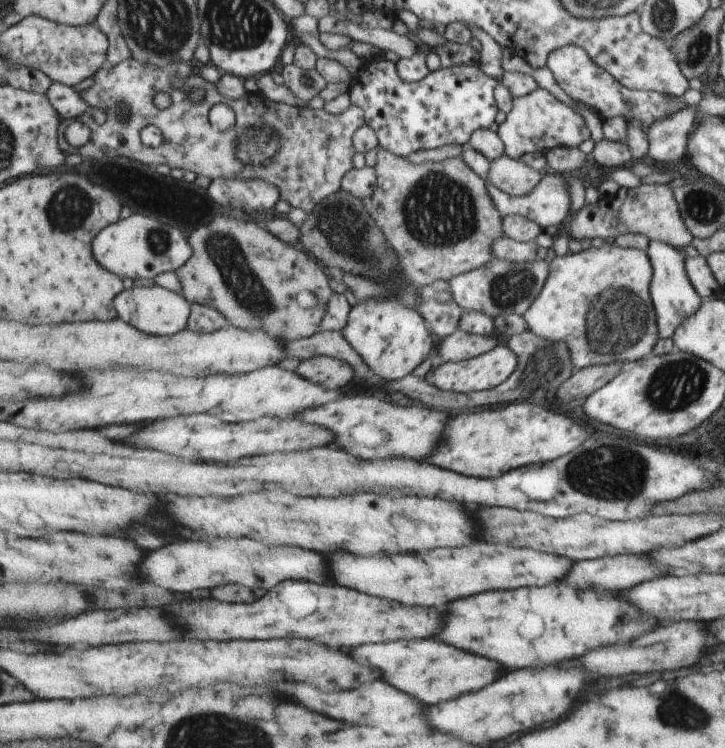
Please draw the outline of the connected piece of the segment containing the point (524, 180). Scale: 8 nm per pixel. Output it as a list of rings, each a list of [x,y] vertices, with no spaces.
[[[504,154],[489,164],[486,180],[506,194],[521,197],[528,195],[544,178],[543,172],[536,172],[524,162],[516,162]]]

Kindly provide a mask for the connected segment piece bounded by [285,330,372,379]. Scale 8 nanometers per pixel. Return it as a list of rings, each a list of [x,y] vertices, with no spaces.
[[[318,330],[311,337],[286,342],[285,352],[286,357],[297,356],[301,360],[309,359],[314,355],[343,360],[354,369],[356,379],[364,379],[372,374],[364,359],[338,331]]]

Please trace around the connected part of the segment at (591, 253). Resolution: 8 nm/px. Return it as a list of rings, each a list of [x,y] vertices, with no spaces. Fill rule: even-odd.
[[[605,243],[598,248],[595,244],[588,248],[582,249],[581,252],[566,254],[561,257],[555,257],[549,263],[549,275],[546,284],[542,287],[541,294],[530,305],[530,308],[523,314],[528,329],[538,336],[550,339],[551,341],[566,341],[569,348],[574,366],[577,369],[583,369],[589,365],[614,364],[618,361],[629,362],[643,359],[644,356],[650,356],[650,352],[654,352],[654,348],[658,348],[658,340],[662,340],[661,332],[658,332],[658,315],[657,308],[654,308],[654,301],[649,295],[651,281],[653,280],[654,268],[651,264],[649,252],[646,250],[638,250],[637,248],[620,248],[615,243]],[[602,316],[606,318],[606,344],[602,344]]]

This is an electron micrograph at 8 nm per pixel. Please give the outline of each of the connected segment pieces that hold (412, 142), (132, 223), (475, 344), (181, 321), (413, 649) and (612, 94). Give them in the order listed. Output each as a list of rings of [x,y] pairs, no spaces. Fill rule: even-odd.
[[[379,54],[361,66],[351,81],[349,96],[352,105],[364,109],[367,125],[377,132],[380,148],[407,157],[416,151],[437,149],[444,145],[462,147],[469,142],[474,131],[490,128],[499,110],[495,99],[495,88],[498,85],[495,78],[482,72],[479,64],[441,67],[427,71],[422,80],[407,83],[398,76],[395,63]]]
[[[130,214],[120,222],[106,227],[106,232],[102,232],[102,236],[98,236],[98,240],[94,242],[94,252],[106,268],[122,278],[133,280],[156,280],[164,272],[184,267],[194,256],[193,246],[180,227],[146,214]]]
[[[458,329],[450,336],[440,340],[439,353],[442,362],[458,362],[491,351],[498,346],[498,342],[494,336],[475,335]]]
[[[158,284],[135,286],[125,290],[117,298],[117,309],[120,318],[141,331],[156,336],[170,336],[185,331],[189,328],[189,322],[193,315],[193,303],[182,292],[174,292]]]
[[[398,640],[388,644],[368,644],[356,648],[352,656],[358,662],[376,666],[386,682],[426,704],[440,704],[454,700],[464,692],[476,692],[496,682],[502,674],[502,666],[498,662],[458,650],[442,640]]]
[[[578,45],[562,47],[560,50],[552,52],[545,66],[554,74],[560,88],[568,96],[571,96],[574,102],[598,114],[602,121],[624,113],[629,121],[634,118],[641,120],[643,129],[647,133],[651,122],[663,119],[686,106],[686,103],[678,97],[671,97],[654,91],[629,89],[595,62],[585,51],[585,48]]]

